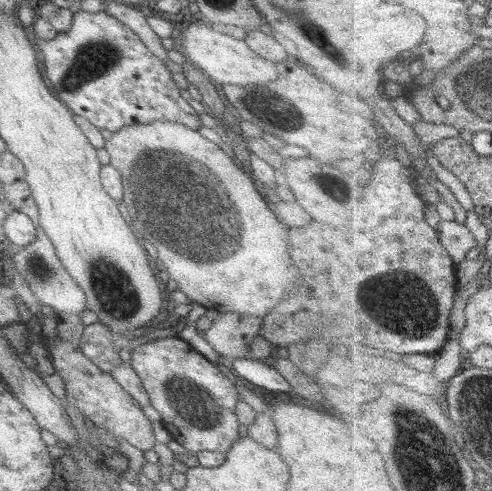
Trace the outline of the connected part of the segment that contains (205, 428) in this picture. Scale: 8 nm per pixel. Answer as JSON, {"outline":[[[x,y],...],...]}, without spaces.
{"outline":[[[177,337],[147,340],[131,350],[131,369],[137,373],[150,400],[160,414],[160,422],[175,442],[189,453],[213,451],[226,453],[239,437],[234,408],[239,402],[235,385]]]}

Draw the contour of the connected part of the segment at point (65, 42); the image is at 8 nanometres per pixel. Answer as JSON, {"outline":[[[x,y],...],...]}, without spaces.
{"outline":[[[105,9],[93,13],[75,12],[69,29],[55,34],[49,40],[30,36],[35,50],[43,54],[45,78],[55,90],[55,96],[74,116],[85,118],[104,134],[113,134],[124,126],[149,124],[157,120],[183,124],[195,131],[201,126],[197,112],[179,96],[180,90],[175,86],[166,64],[143,45],[137,34]]]}

